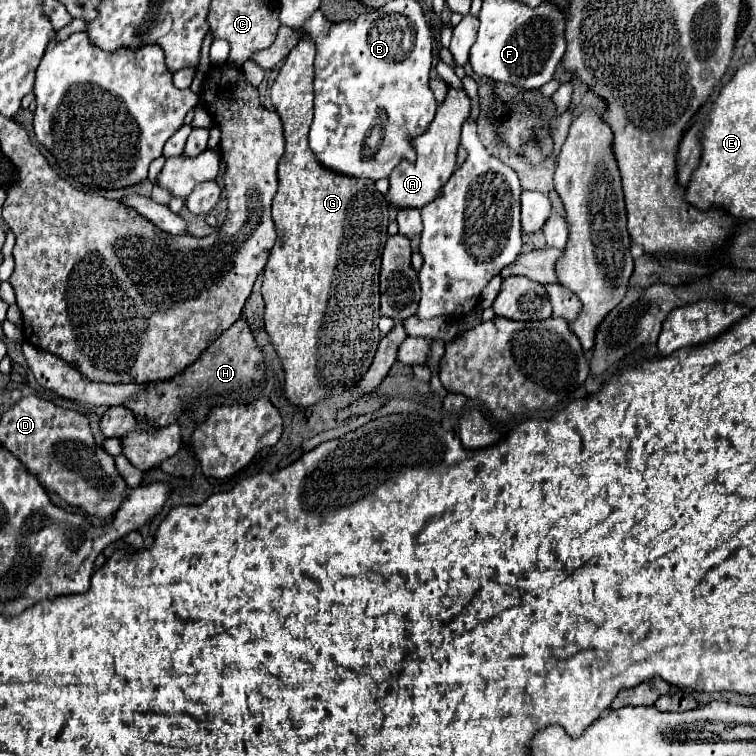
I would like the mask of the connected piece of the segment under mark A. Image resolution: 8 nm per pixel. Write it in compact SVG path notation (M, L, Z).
M450 87L446 93L444 103L438 105L436 117L434 121L428 125L428 129L416 137L412 137L410 145L416 151L416 161L410 163L400 161L400 165L392 171L390 175L390 189L386 193L388 203L396 205L396 207L424 207L428 201L432 201L432 197L436 197L440 185L444 185L444 181L448 181L448 177L454 173L456 167L456 149L460 145L460 131L464 121L470 117L472 105L470 105L470 97L466 93L466 89L454 89Z

